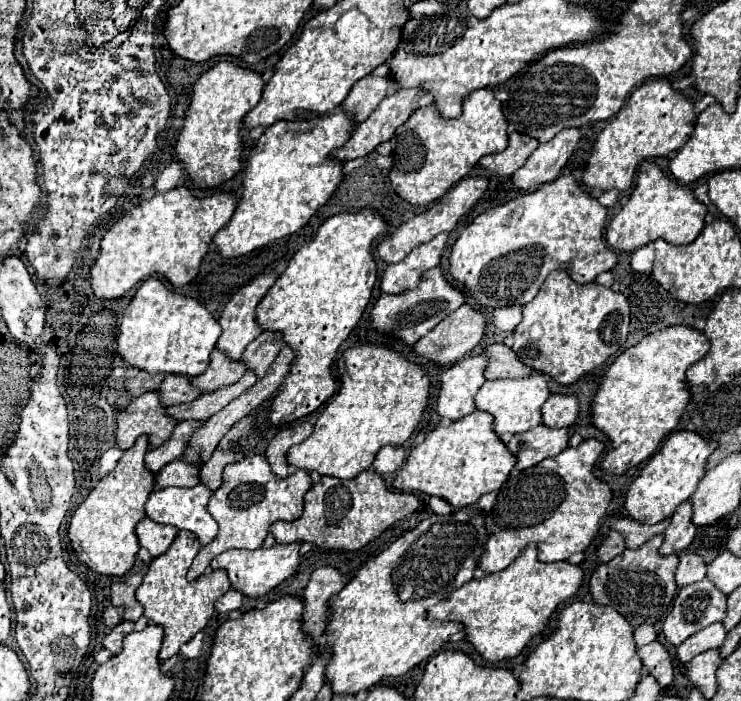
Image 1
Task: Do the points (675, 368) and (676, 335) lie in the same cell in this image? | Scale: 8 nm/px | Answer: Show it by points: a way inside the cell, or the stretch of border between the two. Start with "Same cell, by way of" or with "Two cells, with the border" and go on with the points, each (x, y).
Same cell, by way of (666, 343)

